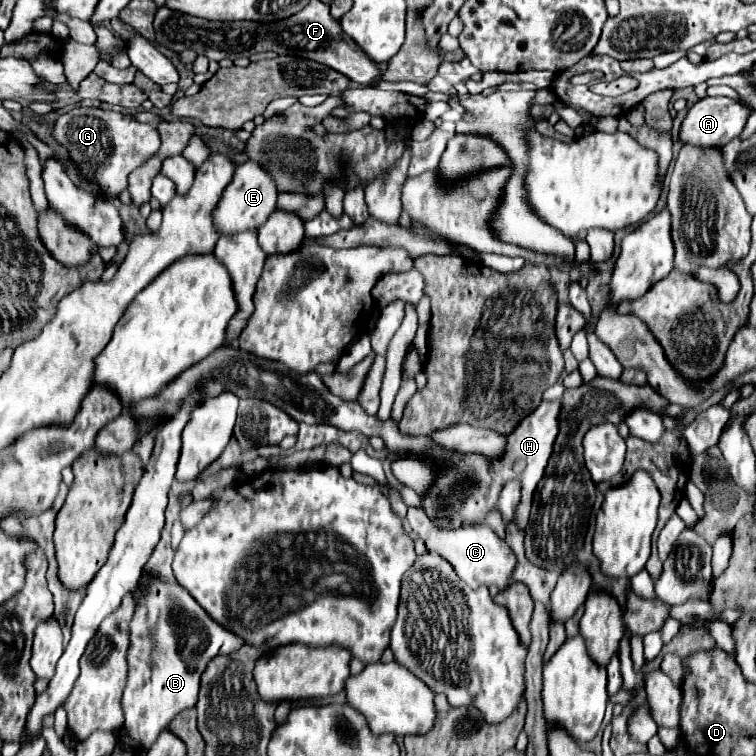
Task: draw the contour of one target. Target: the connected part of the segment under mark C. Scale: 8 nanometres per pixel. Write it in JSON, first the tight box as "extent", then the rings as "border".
{"extent":[406,506,518,590],"border":[[[410,506],[408,508],[408,514],[406,514],[412,530],[424,538],[426,546],[428,546],[428,552],[436,552],[440,554],[442,558],[446,558],[454,570],[458,570],[458,576],[478,588],[478,586],[490,586],[490,584],[496,584],[500,590],[506,590],[508,584],[512,582],[512,574],[514,574],[514,568],[518,564],[518,558],[516,554],[512,552],[510,544],[506,542],[506,538],[500,538],[490,526],[486,524],[480,524],[480,526],[472,526],[472,528],[460,528],[460,530],[450,530],[450,528],[436,528],[428,516],[422,512],[422,508],[416,508],[416,506]]]}

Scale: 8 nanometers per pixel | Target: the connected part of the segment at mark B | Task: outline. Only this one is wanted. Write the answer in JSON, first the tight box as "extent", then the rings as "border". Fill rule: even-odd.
{"extent":[120,574,244,748],"border":[[[158,574],[150,580],[148,592],[138,596],[138,608],[130,624],[128,682],[122,696],[126,714],[120,740],[126,746],[150,748],[168,722],[186,708],[196,704],[200,674],[216,654],[240,650],[244,640],[214,622],[202,606],[180,584],[164,582]]]}

